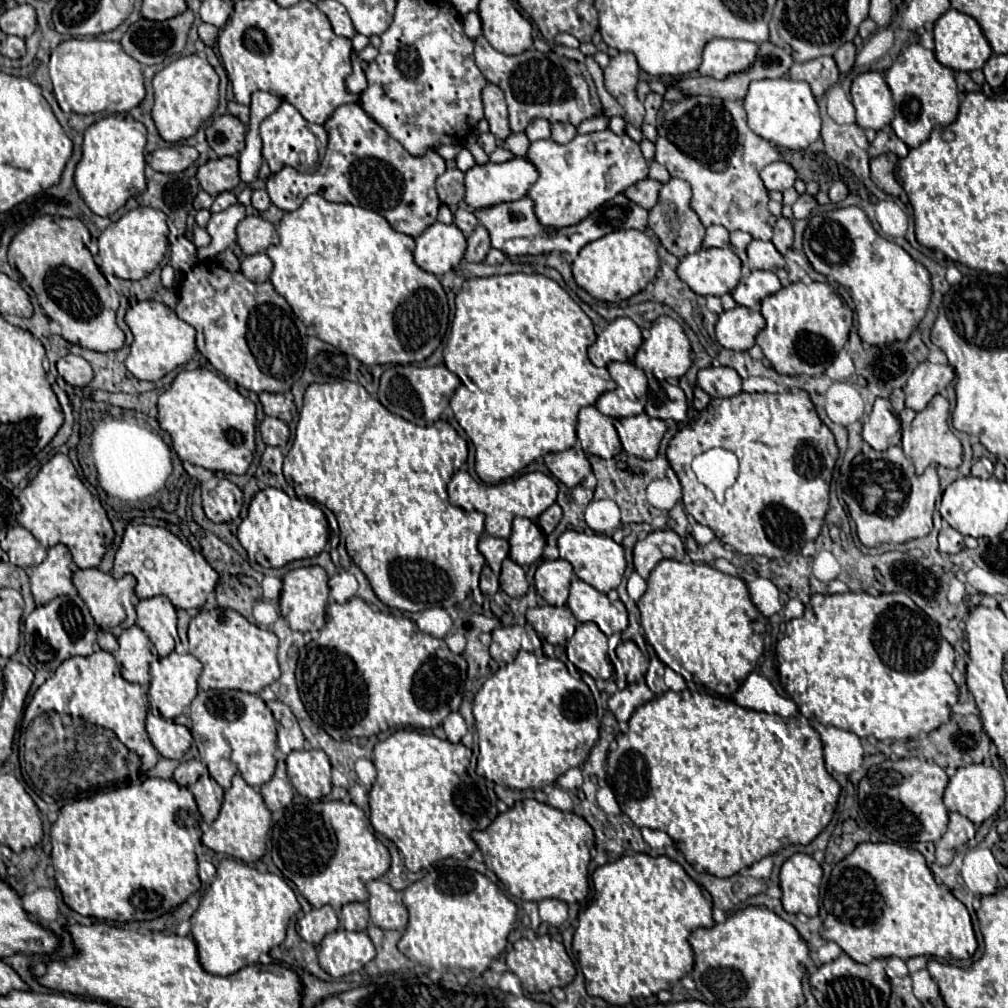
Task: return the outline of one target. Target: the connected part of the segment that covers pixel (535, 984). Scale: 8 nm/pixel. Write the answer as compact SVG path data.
M538 935L534 941L518 939L506 955L506 965L520 979L522 987L529 993L536 993L536 991L546 993L552 987L566 987L568 983L572 983L572 979L576 975L574 963L568 957L564 945L548 935Z

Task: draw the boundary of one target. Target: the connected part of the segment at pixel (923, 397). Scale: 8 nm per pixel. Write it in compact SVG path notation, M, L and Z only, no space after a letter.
M930 361L920 363L904 385L906 407L914 411L922 411L928 401L940 393L954 379L954 371L950 365L936 365Z

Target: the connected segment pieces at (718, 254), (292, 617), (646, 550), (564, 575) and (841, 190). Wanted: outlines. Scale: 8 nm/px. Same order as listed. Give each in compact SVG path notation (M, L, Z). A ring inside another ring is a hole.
M700 249L678 265L678 277L698 295L724 295L740 281L740 259L732 249Z
M318 565L292 569L284 577L282 597L280 597L280 609L282 617L288 621L290 629L306 633L306 631L318 631L324 625L326 617L326 603L328 603L328 575Z
M660 529L648 533L634 545L634 567L636 573L648 579L654 565L662 559L676 559L682 561L684 557L684 543L672 529Z
M564 559L542 561L534 575L538 595L554 607L564 607L568 599L568 587L570 587L572 575L574 575L572 565Z
M834 181L832 189L830 189L828 193L830 193L832 203L838 203L838 201L842 201L842 199L848 195L848 187L846 187L846 183L842 183L842 181Z

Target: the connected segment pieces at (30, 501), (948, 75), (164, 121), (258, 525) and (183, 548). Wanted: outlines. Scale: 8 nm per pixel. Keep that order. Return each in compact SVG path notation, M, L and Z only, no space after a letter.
M58 453L48 463L44 463L38 475L20 493L18 501L22 505L18 523L28 529L40 541L40 545L54 547L56 543L64 543L80 569L100 565L106 547L114 539L114 529L100 501L78 479L78 471L68 455Z
M908 45L902 49L892 67L886 71L886 83L896 103L892 131L908 147L922 145L934 127L950 125L958 115L960 95L956 89L952 69L938 63L934 53L924 49L922 45Z
M188 55L172 61L152 79L154 85L154 107L152 119L160 137L168 143L178 143L192 137L198 127L216 111L218 107L218 75L206 57Z
M266 487L258 491L248 507L246 519L238 527L238 539L248 557L262 567L284 567L290 561L316 557L328 543L328 519L312 501L288 497L282 489Z
M130 523L124 531L120 549L114 559L112 577L120 579L124 575L136 577L136 595L138 599L150 599L164 595L176 609L202 607L206 597L214 591L218 583L218 573L206 563L198 549L192 549L190 543L178 535L174 527L150 527Z

